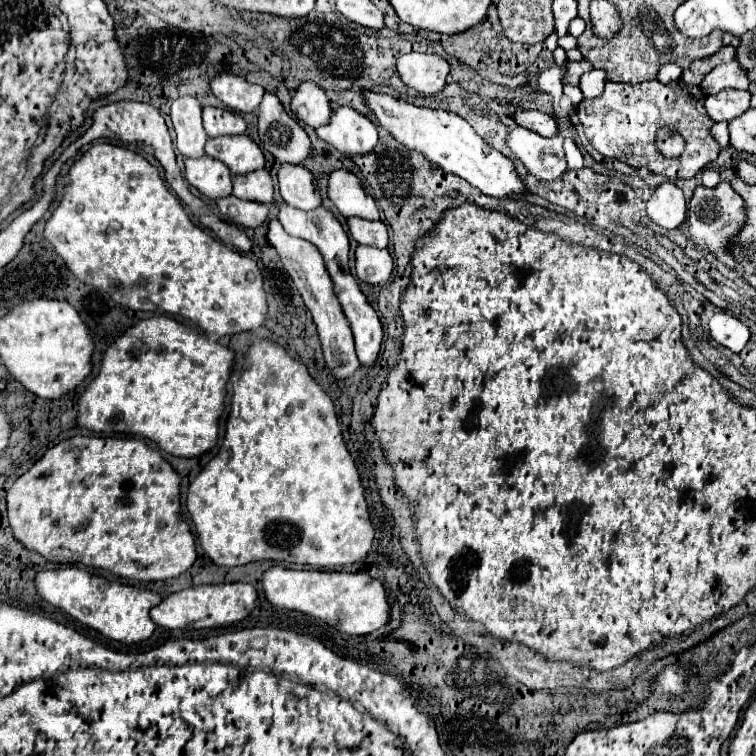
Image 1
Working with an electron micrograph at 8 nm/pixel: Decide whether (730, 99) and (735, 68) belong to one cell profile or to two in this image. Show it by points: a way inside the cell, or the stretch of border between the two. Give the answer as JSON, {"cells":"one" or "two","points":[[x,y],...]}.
{"cells":"two","points":[[706,97],[716,94],[717,92],[724,90],[725,88],[734,88],[741,90],[747,89]]}

